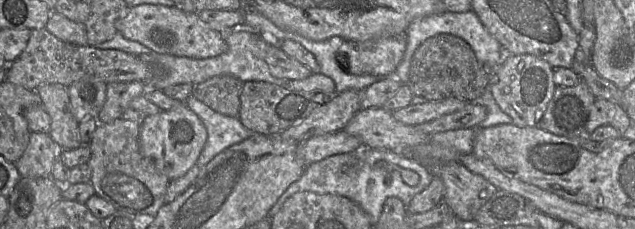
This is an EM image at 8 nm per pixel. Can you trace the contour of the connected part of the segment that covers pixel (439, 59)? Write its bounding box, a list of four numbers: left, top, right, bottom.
[408,34,494,101]

